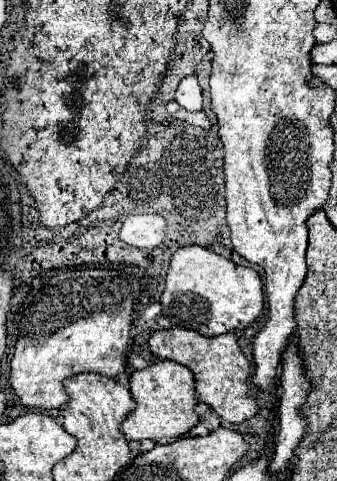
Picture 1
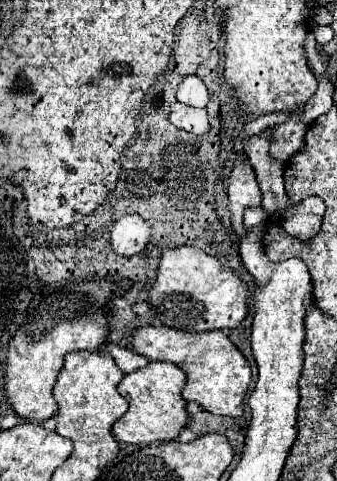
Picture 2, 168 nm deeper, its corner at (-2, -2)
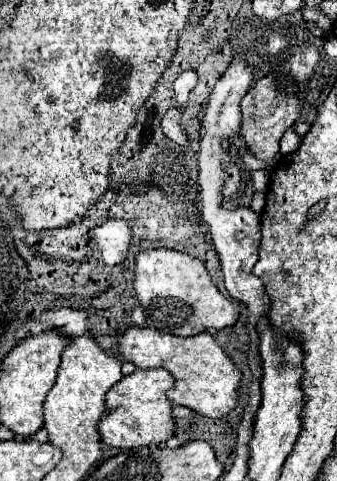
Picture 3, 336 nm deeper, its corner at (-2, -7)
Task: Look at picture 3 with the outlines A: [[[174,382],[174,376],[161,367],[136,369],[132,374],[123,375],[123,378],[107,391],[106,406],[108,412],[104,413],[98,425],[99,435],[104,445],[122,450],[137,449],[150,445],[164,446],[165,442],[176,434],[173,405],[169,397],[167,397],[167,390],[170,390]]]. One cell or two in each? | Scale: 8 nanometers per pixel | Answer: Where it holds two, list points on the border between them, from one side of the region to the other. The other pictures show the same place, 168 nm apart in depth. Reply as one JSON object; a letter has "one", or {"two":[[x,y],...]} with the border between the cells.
{"A":"one"}

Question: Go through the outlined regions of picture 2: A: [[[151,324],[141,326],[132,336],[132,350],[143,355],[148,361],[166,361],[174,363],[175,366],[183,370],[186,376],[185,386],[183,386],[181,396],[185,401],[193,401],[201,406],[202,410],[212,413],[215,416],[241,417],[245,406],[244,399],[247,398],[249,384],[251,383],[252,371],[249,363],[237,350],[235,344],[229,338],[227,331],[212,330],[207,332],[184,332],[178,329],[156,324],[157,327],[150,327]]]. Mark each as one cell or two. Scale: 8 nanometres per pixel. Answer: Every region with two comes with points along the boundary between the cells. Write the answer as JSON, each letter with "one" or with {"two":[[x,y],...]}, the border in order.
{"A":"one"}

